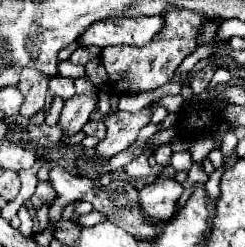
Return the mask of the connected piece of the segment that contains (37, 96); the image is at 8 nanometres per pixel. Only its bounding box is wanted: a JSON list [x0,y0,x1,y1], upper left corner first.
[19,71,47,115]

